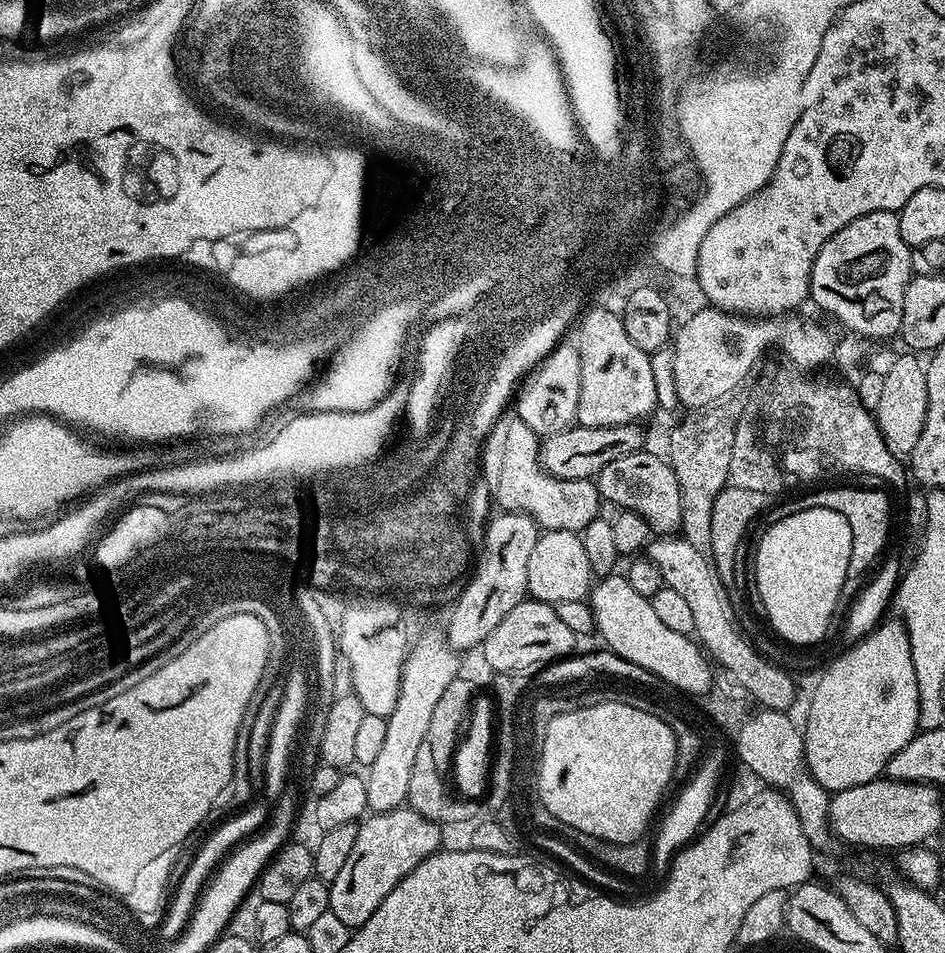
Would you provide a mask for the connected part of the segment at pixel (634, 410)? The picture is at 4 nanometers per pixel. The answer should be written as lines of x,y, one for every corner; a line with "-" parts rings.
591,308
579,317
580,333
574,337
582,362
582,394
578,396
576,424
581,428
613,428
643,421
643,416
658,408
652,357
634,346
623,319
615,316
611,308

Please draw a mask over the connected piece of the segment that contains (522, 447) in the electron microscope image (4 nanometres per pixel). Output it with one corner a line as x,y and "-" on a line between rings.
497,415
484,437
482,478
489,483
495,503
501,504
503,511
525,512
549,532
580,532
601,515
600,489
592,480
559,480
552,476
540,462
540,445
536,431
526,426
520,416

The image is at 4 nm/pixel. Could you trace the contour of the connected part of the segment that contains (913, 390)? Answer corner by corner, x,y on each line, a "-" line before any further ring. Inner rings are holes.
904,355
908,356
898,357
884,372
882,394
878,398
878,410
874,415
886,446
890,446
890,454
908,458
926,422
926,374
919,355

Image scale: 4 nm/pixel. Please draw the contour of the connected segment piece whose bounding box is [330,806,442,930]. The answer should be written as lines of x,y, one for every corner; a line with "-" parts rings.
407,806
369,815
360,824
350,858
346,858
338,878
330,882
330,911
338,914
338,919
346,922
348,928
359,928
378,906
382,906
382,898
386,898
414,866
441,851
440,832
441,825
422,818

